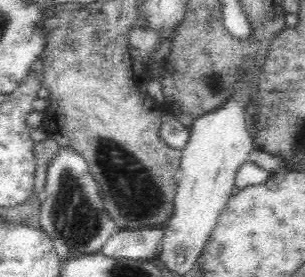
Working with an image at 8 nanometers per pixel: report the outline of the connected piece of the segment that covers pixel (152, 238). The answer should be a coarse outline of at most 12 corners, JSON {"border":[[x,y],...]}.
{"border":[[165,222],[143,229],[118,229],[103,255],[155,260]]}

